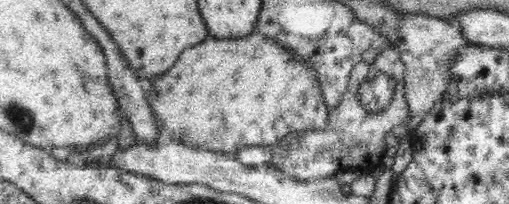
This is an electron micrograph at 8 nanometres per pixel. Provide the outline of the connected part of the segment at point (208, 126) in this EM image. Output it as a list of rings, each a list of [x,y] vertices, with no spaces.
[[[254,31],[253,34],[241,37],[240,39],[207,39],[201,44],[196,44],[192,47],[184,49],[183,52],[180,52],[180,57],[176,58],[171,67],[172,68],[168,68],[168,71],[162,72],[160,75],[152,77],[144,83],[144,95],[147,100],[147,105],[149,106],[149,111],[153,114],[157,133],[162,139],[166,138],[168,141],[178,142],[191,148],[222,153],[228,156],[235,156],[240,150],[252,146],[272,147],[290,131],[309,130],[312,132],[312,130],[324,130],[324,128],[326,128],[326,124],[328,123],[329,112],[324,106],[323,98],[318,92],[318,85],[316,85],[316,73],[312,71],[311,66],[309,64],[305,64],[305,62],[300,62],[297,58],[293,58],[291,55],[288,55],[284,49],[280,49],[280,44],[276,44],[276,41],[272,41],[272,39],[258,35],[258,32]]]

